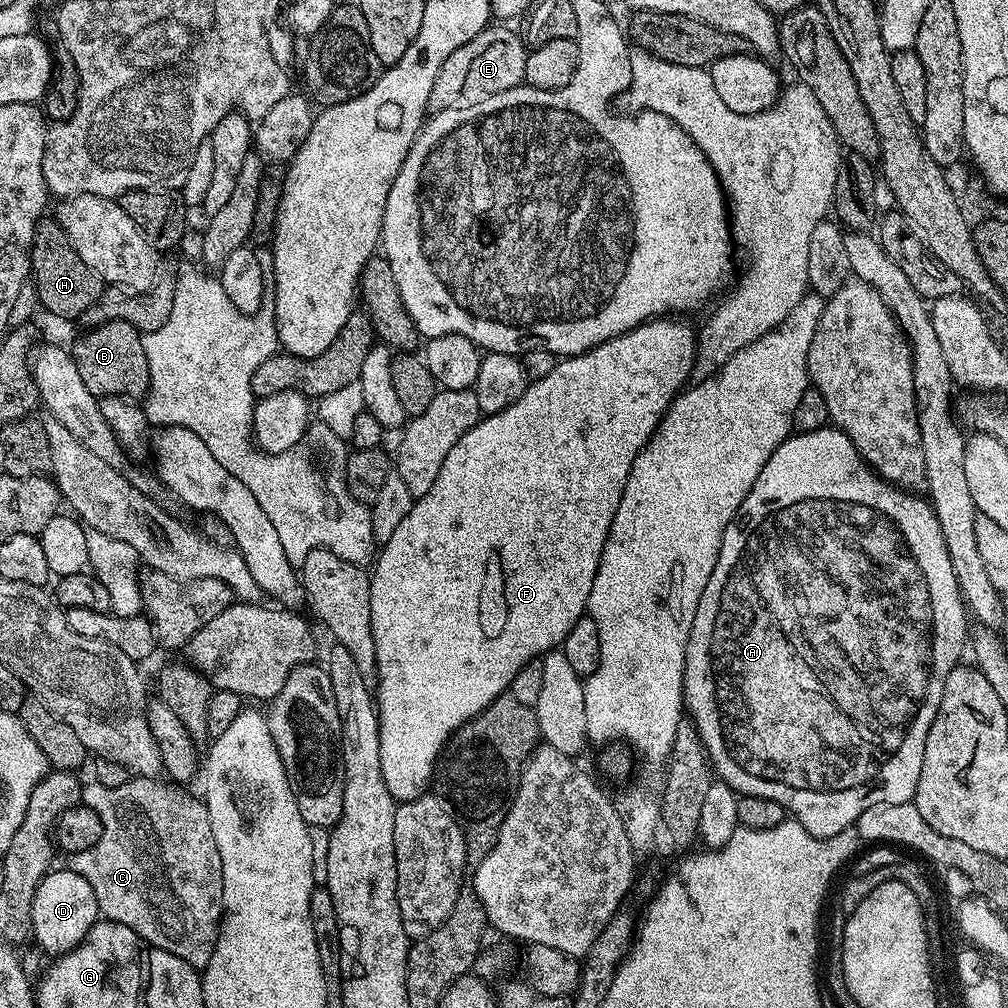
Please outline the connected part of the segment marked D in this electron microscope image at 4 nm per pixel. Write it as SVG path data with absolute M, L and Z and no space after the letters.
M52 870L42 878L34 894L32 907L32 936L52 958L63 956L65 952L80 945L84 935L96 925L100 916L100 907L94 898L94 890L90 890L90 882L86 882L82 874L63 871Z

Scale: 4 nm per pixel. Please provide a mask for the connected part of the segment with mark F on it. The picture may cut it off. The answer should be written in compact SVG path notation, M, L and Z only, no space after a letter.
M653 318L647 320L645 324L638 325L637 328L630 329L626 334L615 336L613 340L608 340L604 344L592 348L588 352L561 359L554 366L554 370L550 370L550 374L546 374L546 378L531 381L526 391L522 394L522 398L518 398L518 402L506 406L506 410L496 412L492 416L484 416L473 428L466 430L466 434L462 434L462 438L458 438L458 442L454 442L454 447L450 449L450 454L446 454L446 462L442 462L442 470L438 470L438 478L434 478L434 486L430 486L430 490L426 490L426 494L415 501L406 518L403 518L402 522L398 523L398 528L394 531L394 534L379 549L378 555L374 560L376 569L371 569L370 572L372 581L370 586L370 622L372 623L374 646L376 647L374 695L376 697L376 710L380 714L382 774L390 794L398 802L412 800L415 796L421 795L427 789L424 788L427 784L429 787L436 771L436 761L439 760L441 752L444 751L444 745L448 743L448 739L452 737L453 732L468 720L476 717L482 710L486 710L486 706L490 706L490 702L494 702L494 698L505 695L514 682L515 675L523 667L532 661L539 661L548 652L559 649L564 643L566 634L570 634L570 630L574 630L574 622L578 622L578 618L582 618L587 613L590 586L594 586L594 574L598 574L598 562L602 558L602 550L606 546L606 538L610 534L610 526L614 522L614 514L618 510L618 502L622 502L622 490L626 486L626 478L634 466L634 458L638 458L638 454L647 446L649 438L660 427L660 420L666 414L666 410L672 405L672 401L676 399L681 389L689 383L692 367L696 360L696 344L697 329L695 327L691 328L684 321L684 318Z

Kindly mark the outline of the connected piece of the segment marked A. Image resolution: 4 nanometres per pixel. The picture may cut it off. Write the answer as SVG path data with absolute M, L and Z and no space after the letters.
M829 426L810 430L809 432L796 432L775 448L750 494L736 511L736 517L726 526L726 534L722 534L722 550L718 554L718 562L710 574L710 582L706 582L706 590L702 590L702 598L698 602L698 610L694 614L694 626L690 626L690 638L686 646L686 666L684 667L684 706L692 724L698 730L702 742L708 751L708 759L712 761L712 771L719 779L728 783L740 796L757 796L758 798L771 798L782 806L789 817L795 818L810 834L815 836L833 836L839 832L847 832L856 823L862 810L870 810L870 806L879 804L906 804L916 795L918 778L922 774L922 758L926 750L926 734L930 734L930 726L936 717L938 706L942 702L942 690L950 670L954 670L961 659L960 647L965 647L969 639L968 622L969 613L966 603L960 595L960 587L954 578L954 566L950 566L950 554L946 550L946 542L942 538L942 526L938 526L938 518L934 514L931 503L923 495L913 494L903 488L897 488L883 480L870 465L858 454L854 442L841 428Z

